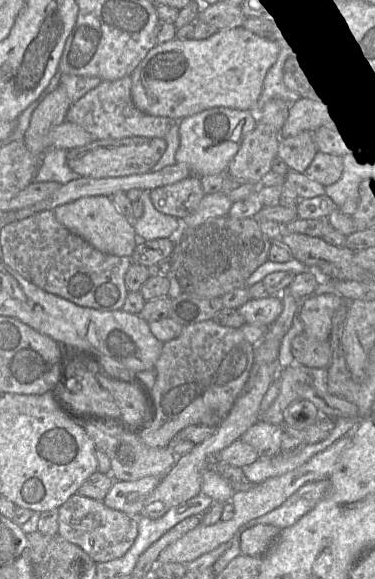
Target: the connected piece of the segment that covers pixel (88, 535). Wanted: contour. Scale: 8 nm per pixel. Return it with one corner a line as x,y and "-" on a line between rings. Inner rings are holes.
78,493
58,508
58,535
79,546
95,563
122,557
138,535
138,517
107,507
103,500
94,500

